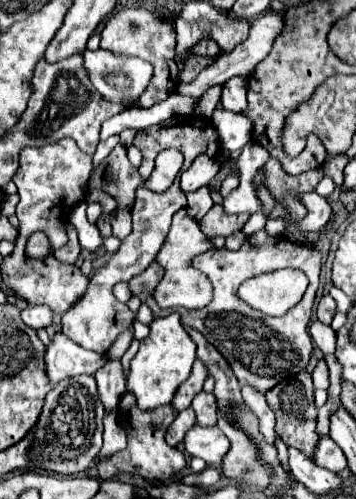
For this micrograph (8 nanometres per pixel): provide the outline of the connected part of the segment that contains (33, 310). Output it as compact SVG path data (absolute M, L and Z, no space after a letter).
M28 307L22 311L22 321L34 331L38 331L54 323L54 313L50 311L50 307Z

